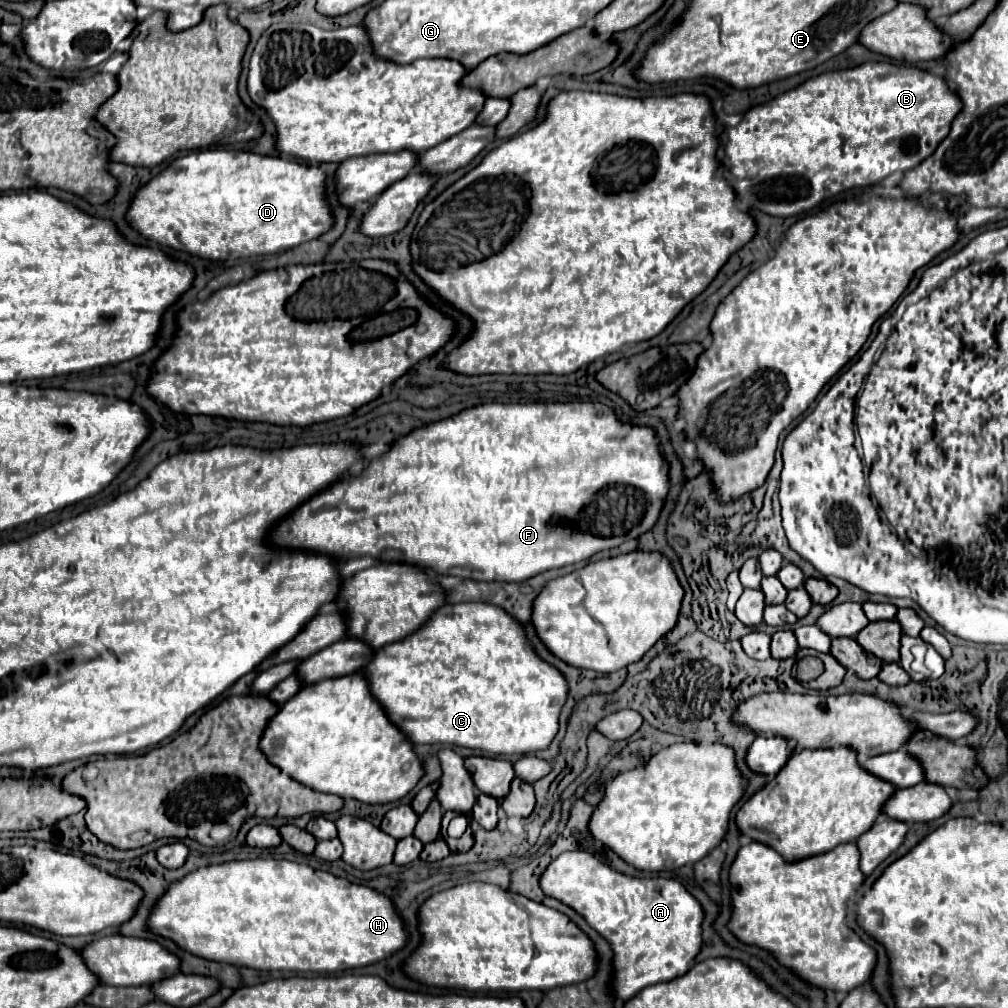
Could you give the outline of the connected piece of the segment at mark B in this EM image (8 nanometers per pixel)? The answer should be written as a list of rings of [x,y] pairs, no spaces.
[[[870,61],[870,63],[862,63],[854,69],[830,71],[830,73],[822,73],[814,79],[808,79],[806,83],[798,85],[796,89],[778,95],[774,101],[752,107],[748,113],[744,113],[740,125],[724,127],[724,137],[728,137],[728,139],[724,141],[722,167],[728,171],[728,177],[736,189],[736,197],[738,197],[740,207],[742,207],[742,203],[746,203],[750,209],[760,209],[760,211],[766,211],[766,213],[776,215],[776,217],[790,217],[790,215],[798,215],[798,213],[804,213],[808,209],[814,209],[822,199],[830,199],[830,197],[834,197],[846,189],[868,187],[868,185],[880,183],[882,179],[886,179],[888,175],[892,175],[896,171],[904,173],[904,171],[914,169],[918,163],[922,163],[926,157],[930,157],[936,151],[936,147],[948,137],[952,119],[960,113],[960,109],[962,109],[962,101],[960,101],[958,93],[954,93],[950,87],[946,87],[946,81],[942,77],[928,73],[928,71],[922,71],[914,65]]]

